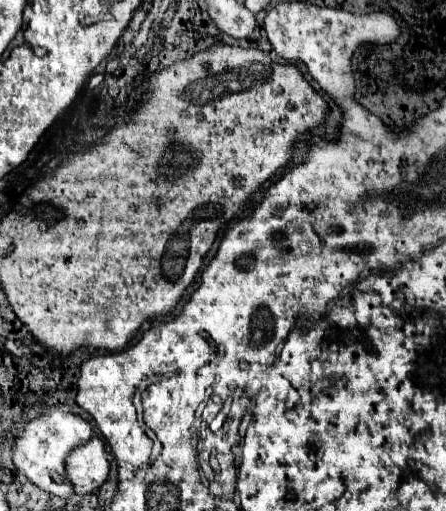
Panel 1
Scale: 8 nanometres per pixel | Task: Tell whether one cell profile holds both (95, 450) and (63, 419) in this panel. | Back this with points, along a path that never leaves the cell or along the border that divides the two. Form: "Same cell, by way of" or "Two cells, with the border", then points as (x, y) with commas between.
Two cells, with the border (76, 495), (73, 483), (69, 482), (65, 462), (69, 454), (73, 453), (73, 450), (90, 442), (96, 433)

